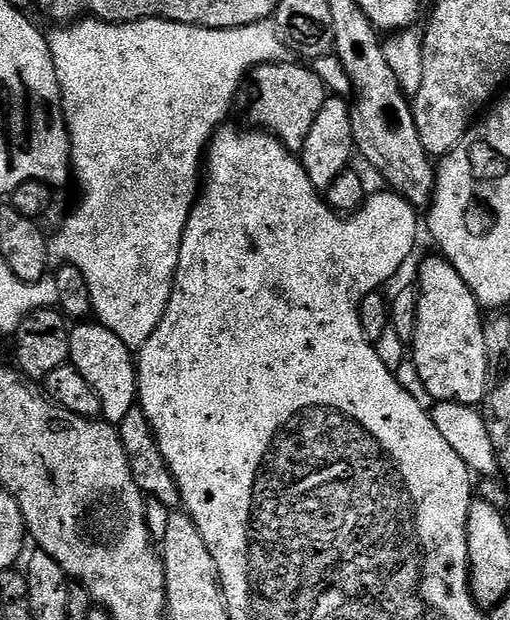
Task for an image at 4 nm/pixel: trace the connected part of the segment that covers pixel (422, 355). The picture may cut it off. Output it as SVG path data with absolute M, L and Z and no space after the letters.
M434 255L435 257L427 257L419 265L419 285L417 284L417 292L419 294L419 306L417 307L417 327L415 328L415 340L410 342L409 349L413 354L413 361L415 357L415 373L419 376L419 381L423 384L423 389L432 397L432 402L438 403L440 401L448 401L449 403L459 403L461 405L470 405L472 407L479 407L484 404L487 395L487 348L485 347L485 331L483 330L485 324L484 314L481 312L479 307L479 300L473 295L473 291L469 291L469 287L465 283L465 279L461 279L461 275L457 275L457 267L453 267L449 262L447 262L446 257L442 255Z

